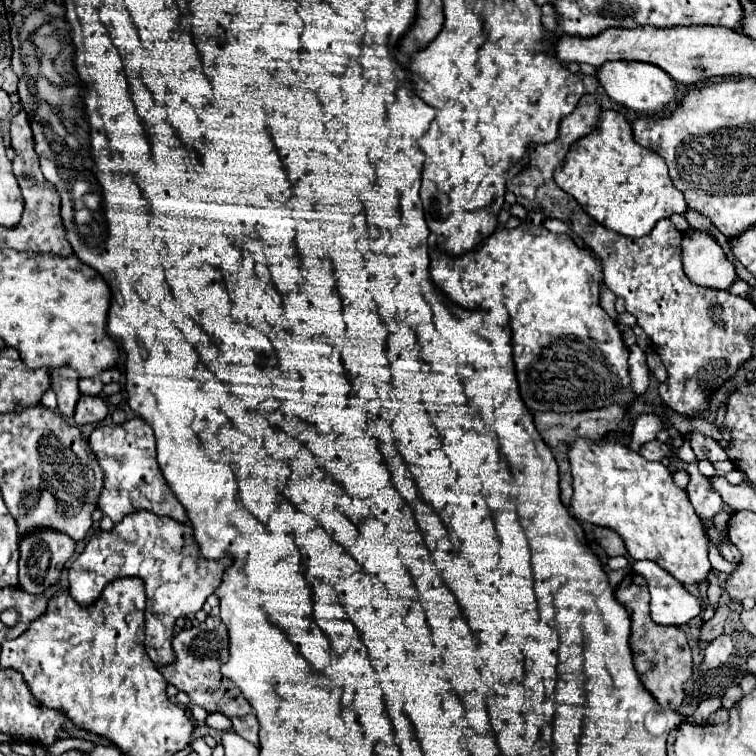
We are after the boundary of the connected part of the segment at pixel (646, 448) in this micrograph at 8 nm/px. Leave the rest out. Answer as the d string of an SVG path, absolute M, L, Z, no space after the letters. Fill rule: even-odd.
M659 440L645 442L639 452L641 452L647 460L663 460L663 458L673 460L673 458L675 458L675 448L669 446L669 444L663 444L663 442L659 442Z

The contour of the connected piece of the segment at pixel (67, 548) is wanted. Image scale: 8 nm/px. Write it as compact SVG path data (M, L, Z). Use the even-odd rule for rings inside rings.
M33 530L27 538L19 540L19 586L29 594L43 594L47 586L55 584L65 562L73 556L75 540L69 534L59 534L57 530Z

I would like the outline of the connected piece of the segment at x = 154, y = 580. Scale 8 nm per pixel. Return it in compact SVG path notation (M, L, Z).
M139 510L117 522L111 532L97 532L91 536L85 550L69 568L69 592L77 602L91 604L109 580L139 576L147 590L145 648L151 660L157 666L163 666L175 660L171 648L175 620L201 610L207 596L223 582L223 574L229 566L229 558L207 560L199 554L189 524Z

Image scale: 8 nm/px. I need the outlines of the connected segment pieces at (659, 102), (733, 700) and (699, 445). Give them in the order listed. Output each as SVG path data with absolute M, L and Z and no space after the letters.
M625 60L607 62L597 70L597 78L611 100L631 110L637 110L645 116L661 114L663 110L667 110L671 102L677 100L677 82L669 74L665 74L665 70L659 70L657 66L651 66L651 64L637 64L637 62L625 62Z
M733 684L733 686L729 686L729 688L725 690L725 694L723 694L723 706L725 706L725 708L731 708L731 706L737 704L741 698L743 698L743 690L741 690L737 684Z
M691 434L691 448L693 448L693 452L697 454L697 458L705 458L705 460L711 460L711 462L727 460L725 450L717 444L717 440L713 440L713 438L709 438L709 436Z

